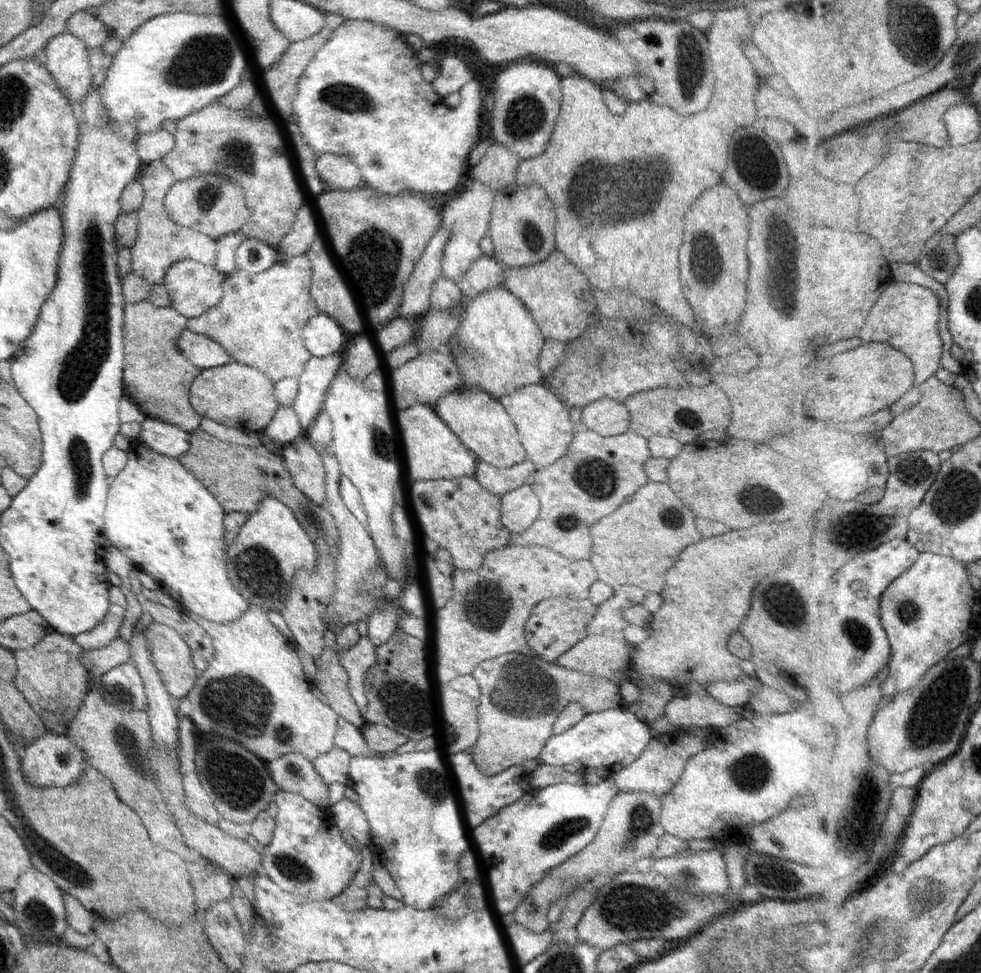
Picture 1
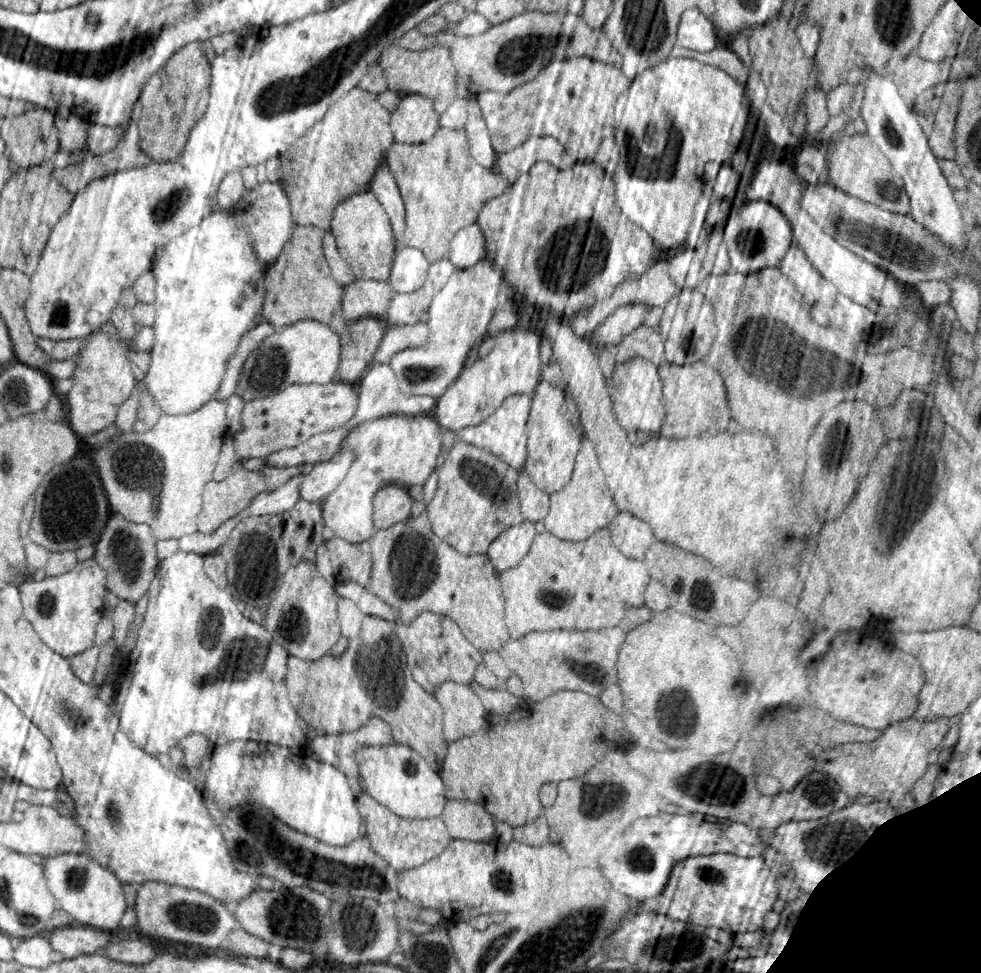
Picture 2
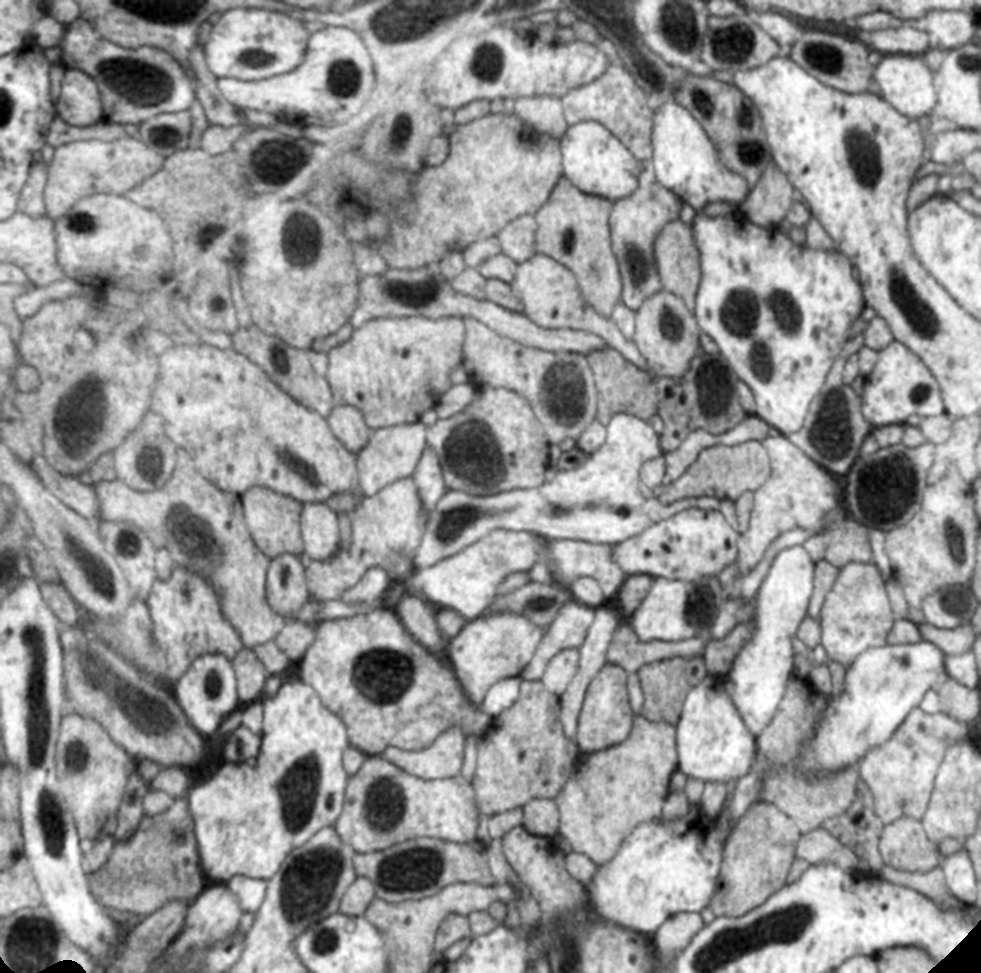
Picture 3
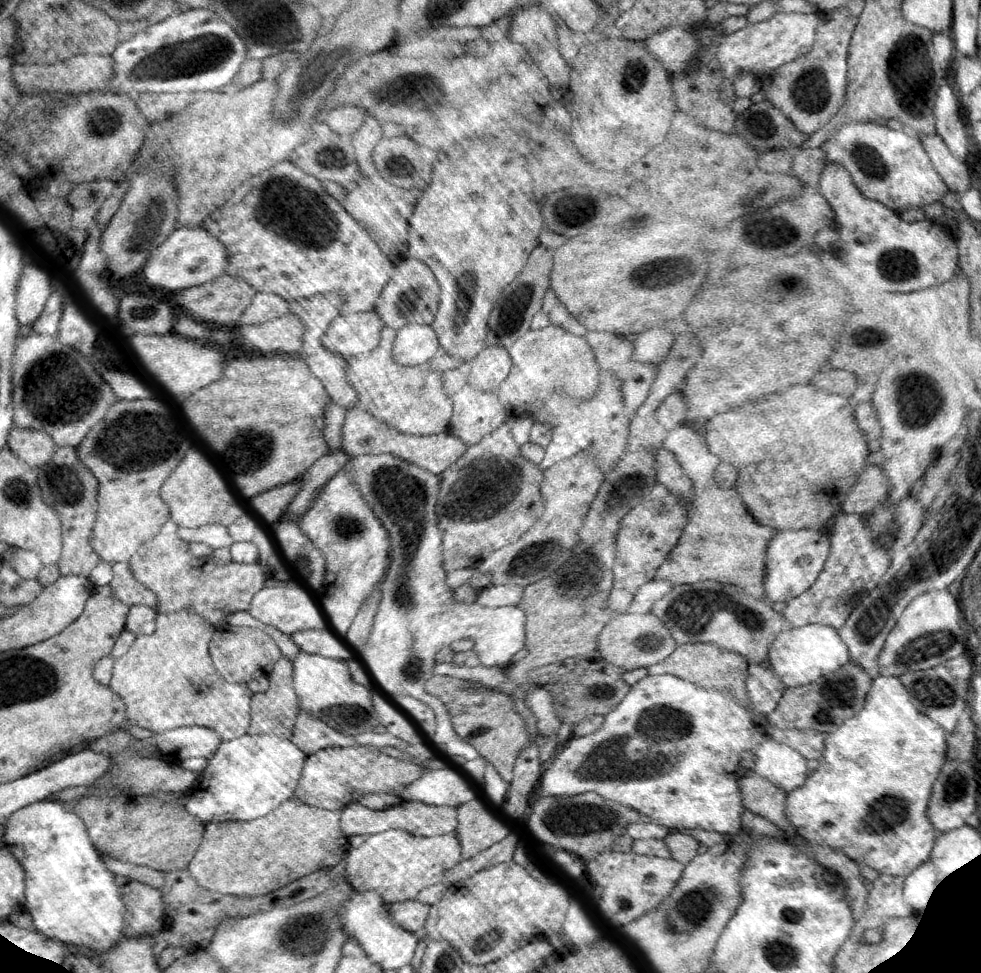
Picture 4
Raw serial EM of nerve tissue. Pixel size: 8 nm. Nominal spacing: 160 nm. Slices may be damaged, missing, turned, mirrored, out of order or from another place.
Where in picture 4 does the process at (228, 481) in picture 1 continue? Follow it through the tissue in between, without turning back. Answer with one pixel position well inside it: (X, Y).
(275, 713)

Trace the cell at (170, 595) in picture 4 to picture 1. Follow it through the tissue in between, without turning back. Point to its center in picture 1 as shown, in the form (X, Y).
(260, 317)

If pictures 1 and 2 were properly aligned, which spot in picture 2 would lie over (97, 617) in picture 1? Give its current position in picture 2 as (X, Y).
(75, 334)

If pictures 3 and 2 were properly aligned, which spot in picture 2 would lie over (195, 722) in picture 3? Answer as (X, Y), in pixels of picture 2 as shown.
(766, 203)

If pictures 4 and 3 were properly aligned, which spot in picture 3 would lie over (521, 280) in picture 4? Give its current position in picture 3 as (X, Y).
(277, 380)

